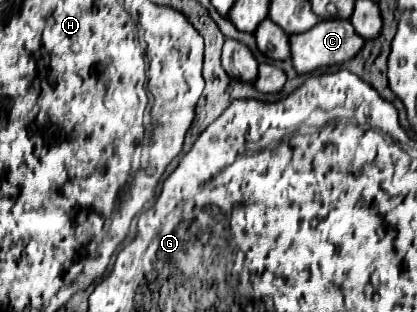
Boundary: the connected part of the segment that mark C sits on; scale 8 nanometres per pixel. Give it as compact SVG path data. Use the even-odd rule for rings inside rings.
M330 19L330 21L318 21L308 33L296 33L296 37L290 37L290 55L292 55L292 67L296 73L304 75L320 67L328 65L340 65L348 59L352 59L360 47L364 45L364 39L354 31L350 21L344 19Z

